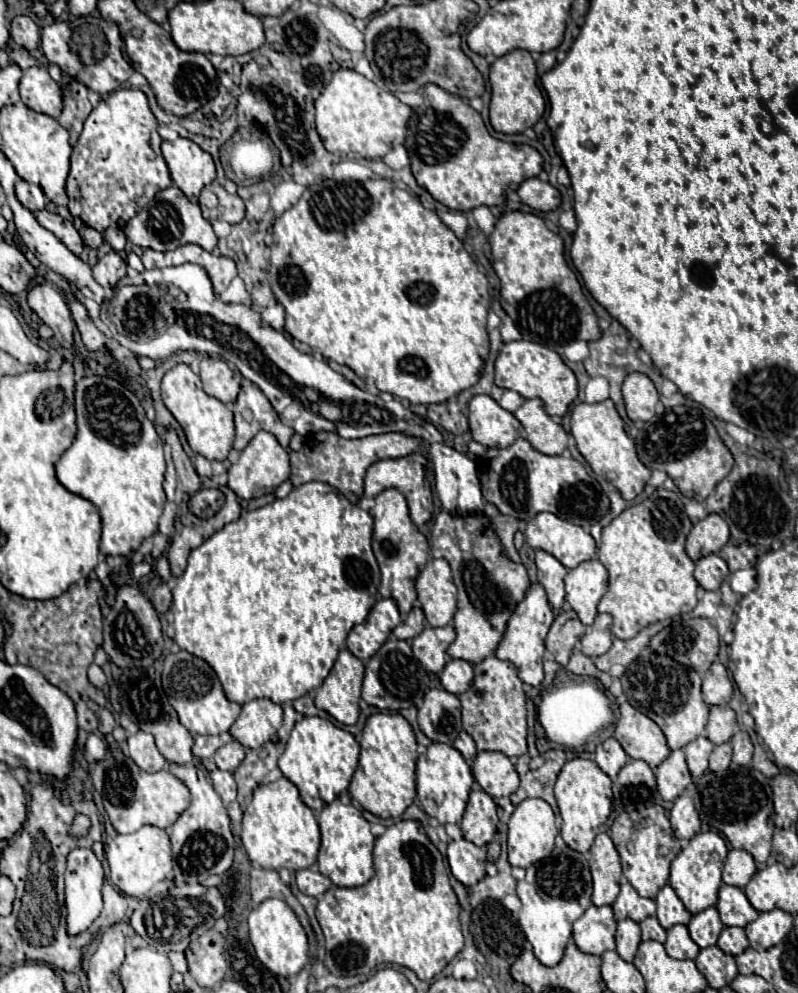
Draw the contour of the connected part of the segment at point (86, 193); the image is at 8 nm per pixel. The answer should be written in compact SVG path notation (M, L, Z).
M121 88L103 98L89 114L70 157L65 190L71 215L99 232L123 228L157 192L173 184L161 154L161 142L157 118L141 90Z

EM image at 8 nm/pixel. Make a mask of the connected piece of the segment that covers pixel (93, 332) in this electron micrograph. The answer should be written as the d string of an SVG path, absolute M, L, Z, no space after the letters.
M67 294L67 304L69 304L69 310L71 310L71 316L75 318L77 322L77 328L81 332L81 338L85 342L85 346L89 350L103 350L103 348L109 348L109 342L105 338L105 334L97 328L97 324L91 320L87 308L77 300L73 298L71 294Z

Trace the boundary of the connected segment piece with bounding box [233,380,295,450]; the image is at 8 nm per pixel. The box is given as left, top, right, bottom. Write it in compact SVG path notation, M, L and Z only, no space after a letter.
M243 380L241 384L241 392L233 402L233 414L237 428L235 450L243 450L259 430L267 430L275 434L275 438L283 448L289 446L291 436L295 434L289 426L285 426L279 420L273 406L267 402L265 394L249 380Z

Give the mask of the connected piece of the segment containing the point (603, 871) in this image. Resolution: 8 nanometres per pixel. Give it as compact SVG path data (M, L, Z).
M601 832L591 846L589 868L593 874L593 904L605 906L613 904L619 894L619 880L621 880L621 862L619 854L611 842L611 838Z

